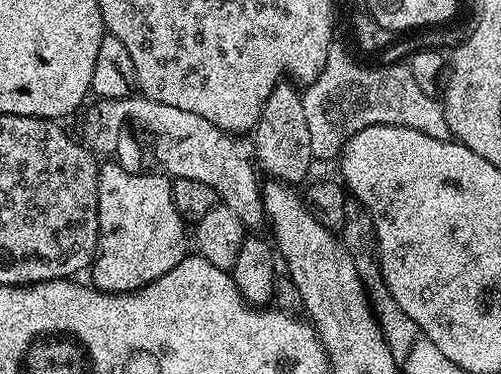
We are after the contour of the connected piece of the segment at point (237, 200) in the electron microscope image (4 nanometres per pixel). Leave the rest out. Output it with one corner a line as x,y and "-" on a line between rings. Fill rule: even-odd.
133,93
128,97
120,97
119,100
107,100
98,98
84,110
84,117
81,123
80,138
85,147
96,156
109,157
114,154
114,137
119,131
126,128
129,119
137,121
143,125
153,137
153,155
157,159
159,166
170,178
183,178
198,180
199,183
206,183
213,191
217,193
218,200
235,211
235,215
247,229
263,225
266,222
265,208
262,205
261,179
258,179
258,170
254,162
246,155
241,153
234,136
225,133
215,127
207,119
194,115
191,111
180,110
179,107
170,107
165,103
159,103
146,97
142,93

